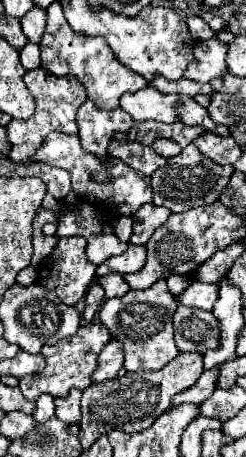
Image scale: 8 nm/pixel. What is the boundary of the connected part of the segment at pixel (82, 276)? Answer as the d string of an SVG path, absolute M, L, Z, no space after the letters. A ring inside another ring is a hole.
M61 237L51 255L47 255L47 259L43 259L43 263L39 265L37 283L43 283L43 287L55 291L65 305L75 305L95 279L95 265L87 259L85 245L87 241L83 237Z

